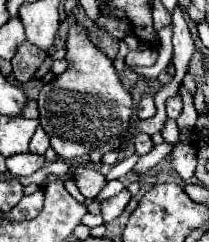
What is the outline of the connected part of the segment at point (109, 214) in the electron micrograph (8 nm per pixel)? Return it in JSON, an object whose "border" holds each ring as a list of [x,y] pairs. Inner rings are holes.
{"border":[[[122,190],[120,194],[104,200],[102,202],[102,218],[104,218],[104,222],[116,220],[124,212],[124,208],[126,208],[128,202],[130,202],[130,192],[128,190]]]}

